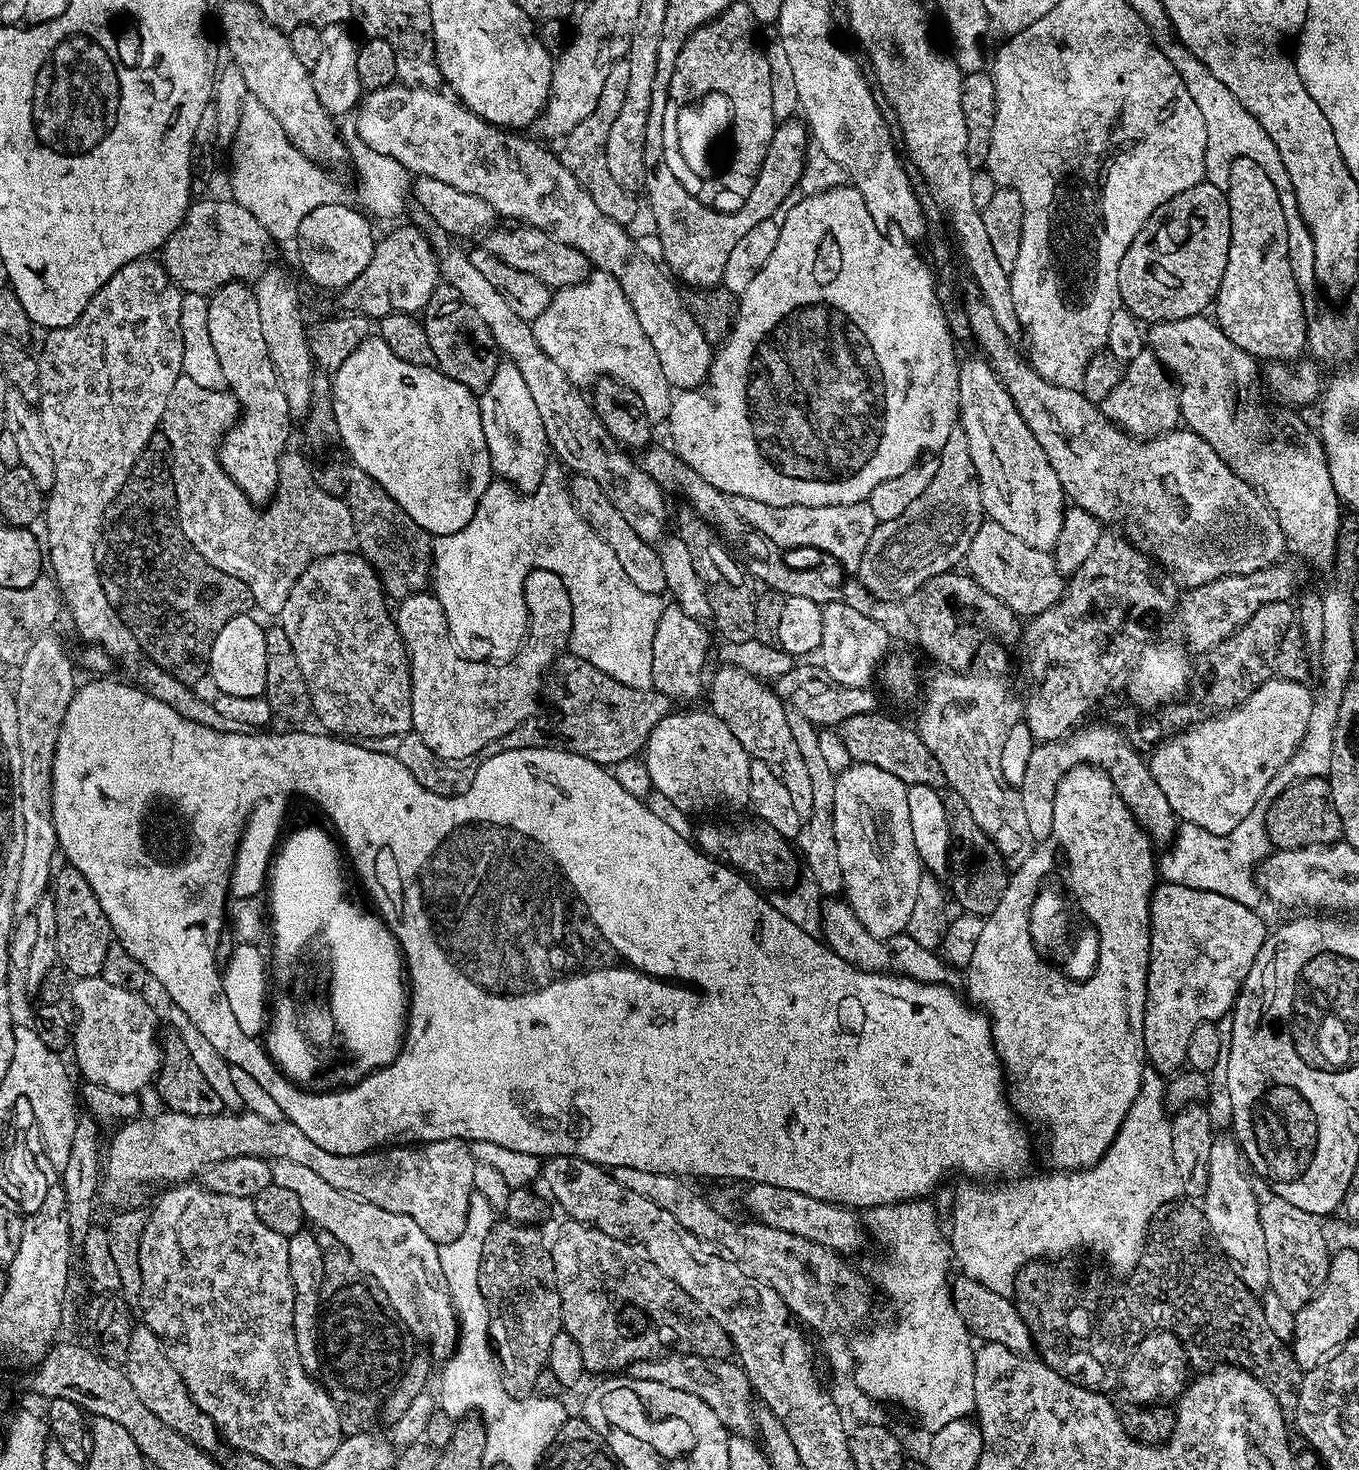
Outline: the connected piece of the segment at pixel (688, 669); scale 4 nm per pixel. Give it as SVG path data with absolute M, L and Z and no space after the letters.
M675 602L665 607L657 622L653 638L653 682L652 688L666 694L674 702L687 696L701 695L700 671L708 660L708 632L705 625L696 620Z

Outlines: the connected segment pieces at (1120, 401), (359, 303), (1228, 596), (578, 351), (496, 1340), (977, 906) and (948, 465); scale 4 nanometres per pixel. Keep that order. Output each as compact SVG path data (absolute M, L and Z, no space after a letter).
M1151 350L1127 361L1125 374L1118 386L1114 386L1114 390L1110 390L1110 394L1103 400L1102 411L1128 435L1137 438L1162 436L1173 431L1182 420L1177 385L1163 363L1156 359L1156 353Z
M404 224L375 241L369 265L347 288L339 293L345 313L369 318L395 312L419 313L428 304L430 294L441 283L440 262L432 250L432 241L412 224Z
M1283 563L1271 564L1269 568L1243 572L1237 576L1223 576L1217 580L1206 582L1197 588L1187 589L1178 604L1178 615L1188 640L1203 654L1208 649L1218 646L1226 638L1233 636L1239 628L1246 626L1262 606L1270 602L1278 602L1292 598L1296 592L1296 572L1288 568L1284 572Z
M596 270L580 284L555 289L550 306L546 306L531 325L538 346L554 358L568 376L575 377L583 368L593 368L596 374L621 380L642 398L652 421L667 421L674 399L673 389L666 374L662 374L658 354L654 354L654 346L642 330L632 303L613 276Z
M507 1218L497 1219L490 1234L486 1234L486 1242L482 1242L478 1274L478 1286L488 1307L488 1335L492 1338L500 1371L504 1374L504 1389L506 1394L519 1400L526 1400L535 1393L538 1374L542 1374L548 1363L550 1342L554 1342L554 1334L562 1331L562 1306L554 1262L549 1245L545 1243L540 1230L531 1224L515 1224Z
M949 791L944 796L944 805L954 845L950 856L951 899L956 899L963 911L986 918L995 910L998 902L1002 902L1002 894L1006 894L1010 869L986 830L982 830L982 826L974 822L974 814L970 814L970 806L966 806L966 798L962 798L962 794Z
M957 430L938 452L938 470L934 482L918 494L913 504L898 514L898 518L877 523L874 534L860 559L859 579L876 594L887 594L892 598L903 598L920 588L922 583L936 574L953 571L965 559L971 540L986 521L980 482L976 478L976 467L972 461L968 440L963 431Z

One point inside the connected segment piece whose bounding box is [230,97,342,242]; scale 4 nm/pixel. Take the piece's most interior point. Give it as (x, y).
(273, 179)

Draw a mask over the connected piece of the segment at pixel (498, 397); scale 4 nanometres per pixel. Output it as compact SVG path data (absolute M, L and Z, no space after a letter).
M502 362L486 390L479 393L482 414L482 434L486 434L486 446L490 450L493 473L507 480L517 493L535 492L542 482L550 463L550 449L546 438L546 426L538 415L534 397L526 387L518 366Z

